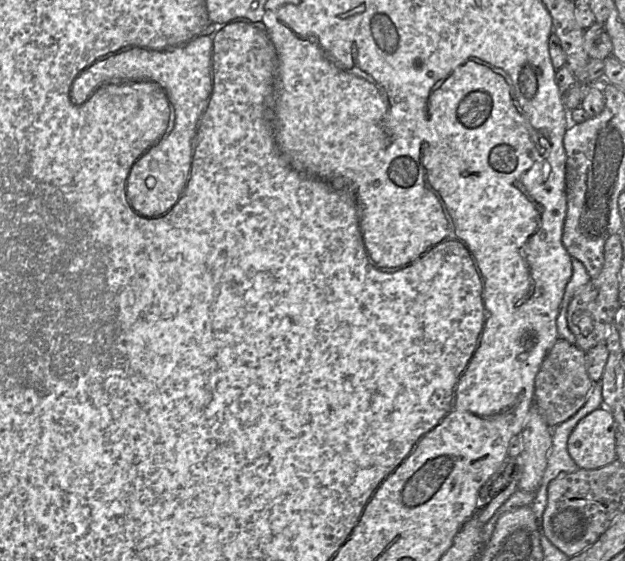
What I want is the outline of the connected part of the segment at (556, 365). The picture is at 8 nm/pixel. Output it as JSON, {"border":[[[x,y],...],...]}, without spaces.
{"border":[[[558,338],[546,355],[535,378],[534,406],[550,428],[572,417],[586,402],[594,382],[586,368],[586,352],[576,345]]]}

